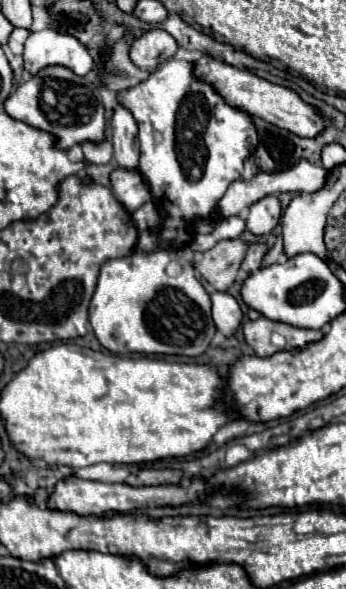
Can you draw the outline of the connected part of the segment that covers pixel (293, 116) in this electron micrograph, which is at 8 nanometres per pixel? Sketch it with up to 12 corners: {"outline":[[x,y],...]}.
{"outline":[[210,56],[192,74],[228,106],[304,138],[324,128],[294,90]]}

